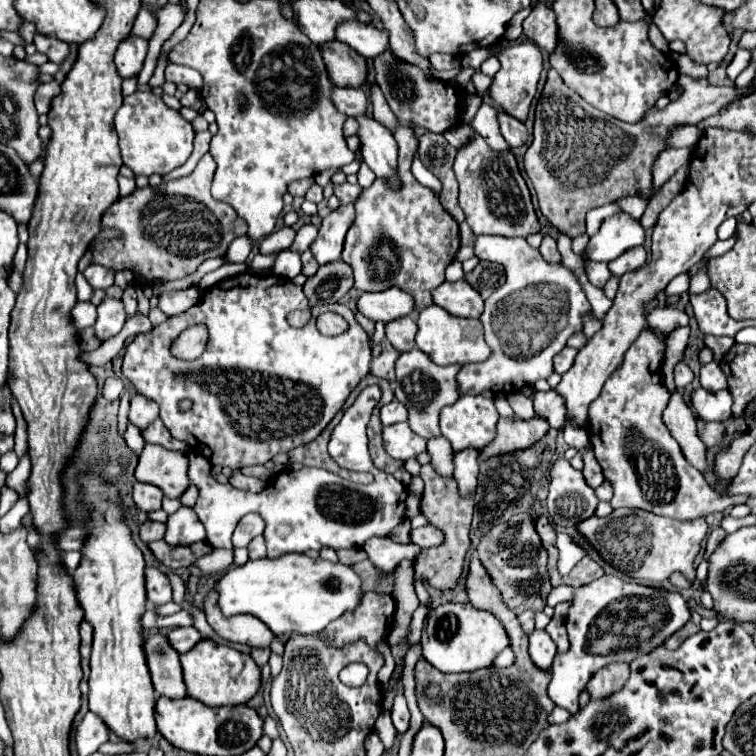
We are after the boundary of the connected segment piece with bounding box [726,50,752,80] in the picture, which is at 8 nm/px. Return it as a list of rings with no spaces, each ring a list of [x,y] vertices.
[[[738,50],[736,52],[736,56],[734,56],[734,60],[730,62],[730,66],[728,66],[728,78],[730,80],[736,80],[736,76],[750,64],[750,60],[752,60],[752,54],[748,52],[748,50]]]

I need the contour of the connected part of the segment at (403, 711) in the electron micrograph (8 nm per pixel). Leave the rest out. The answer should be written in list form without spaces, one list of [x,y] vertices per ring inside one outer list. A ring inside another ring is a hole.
[[[398,694],[394,698],[394,706],[392,706],[392,722],[396,726],[396,730],[402,734],[408,730],[408,722],[410,722],[410,710],[406,706],[406,698],[404,694]]]

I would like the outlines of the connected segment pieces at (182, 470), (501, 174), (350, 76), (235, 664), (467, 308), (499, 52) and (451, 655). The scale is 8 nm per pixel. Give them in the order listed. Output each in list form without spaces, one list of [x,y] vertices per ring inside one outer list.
[[[146,444],[134,476],[138,482],[158,486],[166,498],[178,498],[190,486],[187,452]]]
[[[478,132],[466,148],[458,148],[454,160],[454,174],[460,184],[458,204],[466,214],[468,226],[476,234],[498,234],[498,236],[522,236],[540,232],[540,222],[532,208],[528,186],[518,172],[516,158],[510,150],[494,152]]]
[[[332,40],[322,46],[322,56],[332,82],[340,88],[360,88],[368,76],[366,58],[348,44]]]
[[[200,640],[190,652],[180,656],[188,696],[202,700],[208,706],[238,706],[246,704],[260,690],[260,668],[250,654],[220,646],[212,640]]]
[[[444,282],[432,292],[434,304],[442,306],[448,314],[460,318],[478,318],[484,308],[482,296],[466,282]]]
[[[524,42],[524,44],[510,44],[508,48],[500,48],[498,44],[492,46],[494,56],[498,56],[502,68],[496,72],[492,84],[490,84],[490,96],[492,100],[510,116],[516,120],[524,122],[530,110],[530,104],[536,94],[536,86],[540,80],[542,72],[542,54],[534,42]]]
[[[442,604],[428,612],[422,632],[422,656],[440,672],[472,672],[492,666],[494,658],[510,646],[502,622],[486,610],[466,604]]]

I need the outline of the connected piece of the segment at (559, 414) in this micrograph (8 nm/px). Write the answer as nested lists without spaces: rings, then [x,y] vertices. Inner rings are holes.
[[[556,390],[538,392],[534,396],[534,410],[536,410],[536,416],[546,418],[546,422],[550,424],[550,428],[560,430],[564,426],[566,406],[564,406],[562,396]]]

